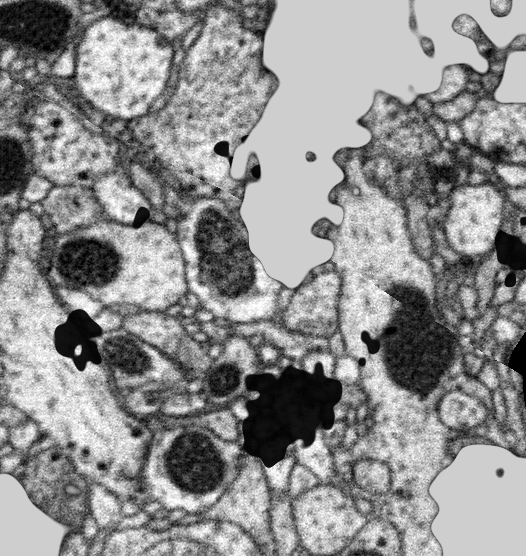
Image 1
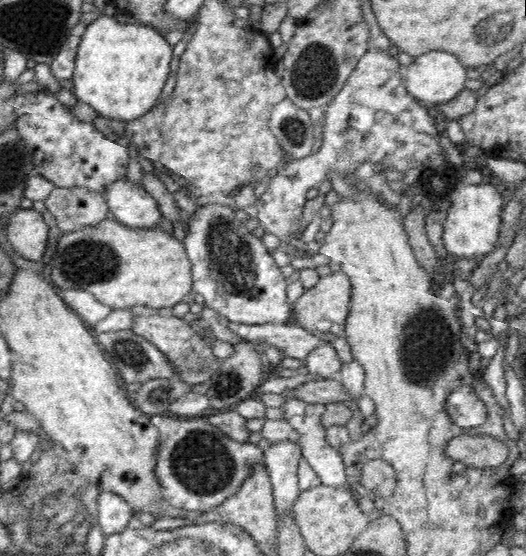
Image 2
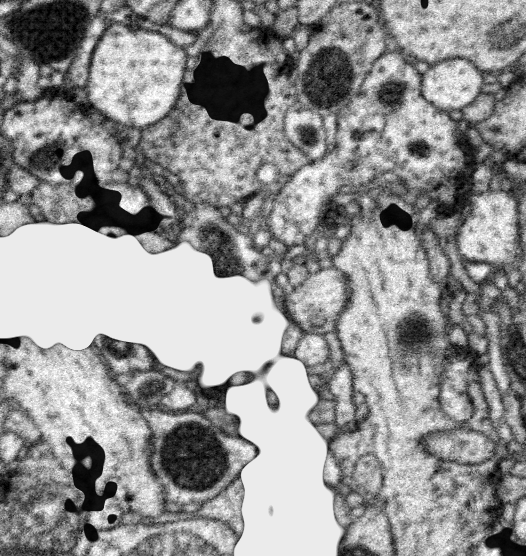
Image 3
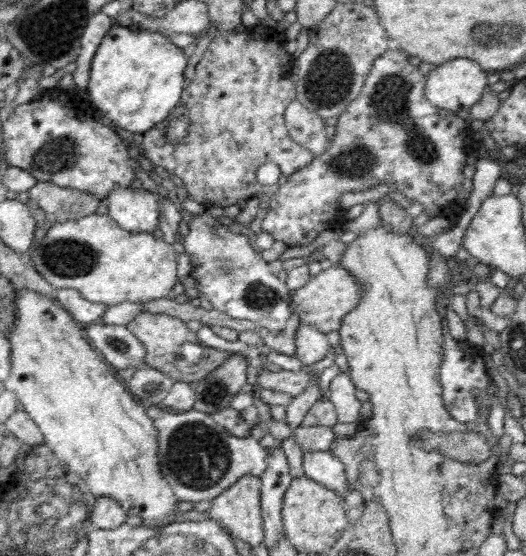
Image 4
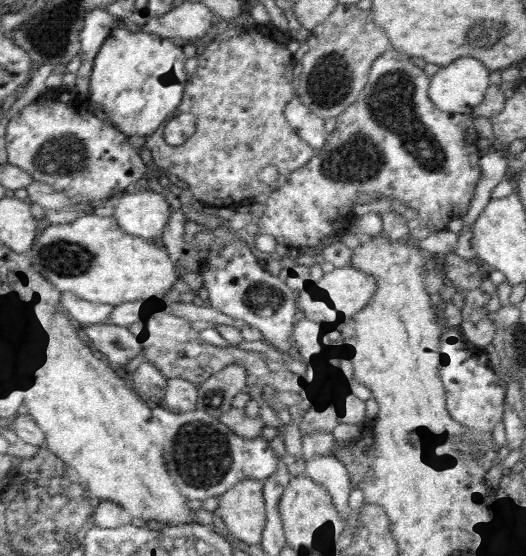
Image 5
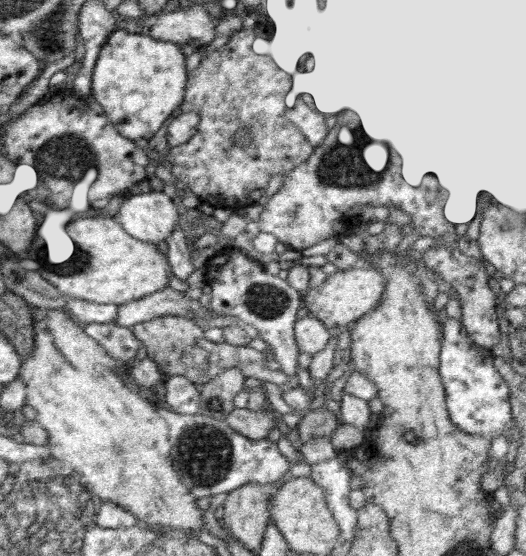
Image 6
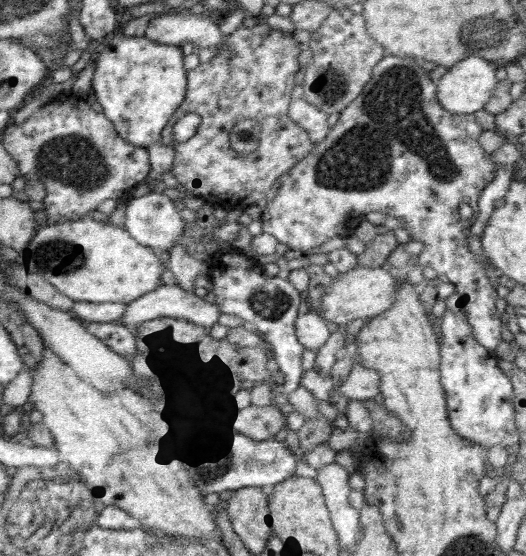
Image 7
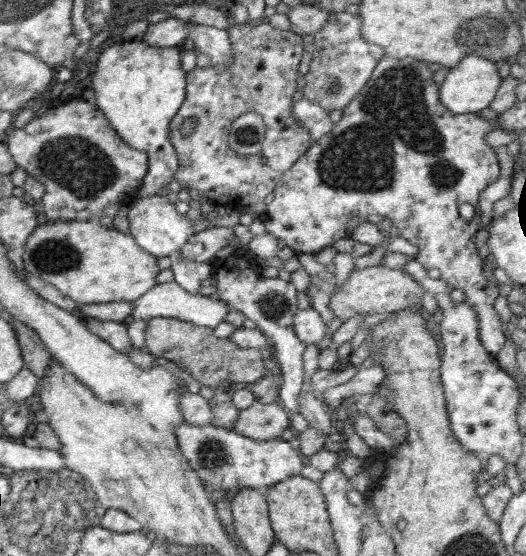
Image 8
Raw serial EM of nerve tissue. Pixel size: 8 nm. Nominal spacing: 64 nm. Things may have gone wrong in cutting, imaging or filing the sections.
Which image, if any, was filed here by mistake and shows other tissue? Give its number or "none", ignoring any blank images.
none

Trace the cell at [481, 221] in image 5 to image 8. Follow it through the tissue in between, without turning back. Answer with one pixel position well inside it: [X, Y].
[520, 243]

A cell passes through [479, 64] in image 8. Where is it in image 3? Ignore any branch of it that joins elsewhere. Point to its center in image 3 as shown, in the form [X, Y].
[451, 86]

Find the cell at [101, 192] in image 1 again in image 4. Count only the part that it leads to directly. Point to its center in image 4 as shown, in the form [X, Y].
[136, 211]

